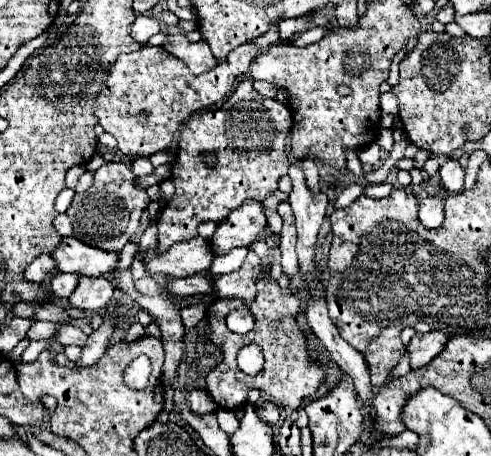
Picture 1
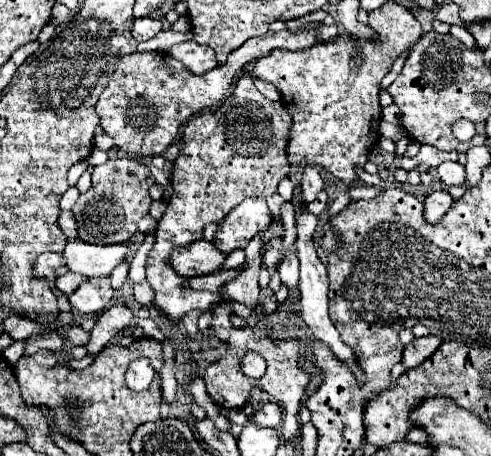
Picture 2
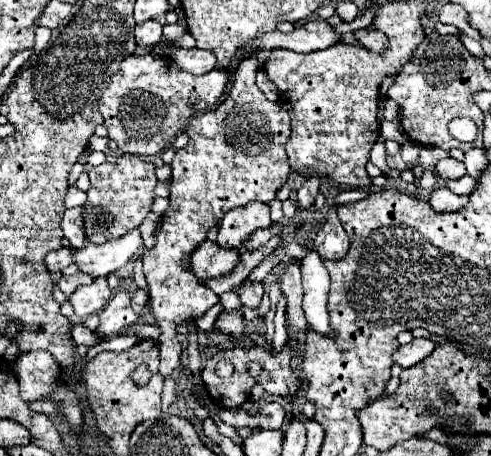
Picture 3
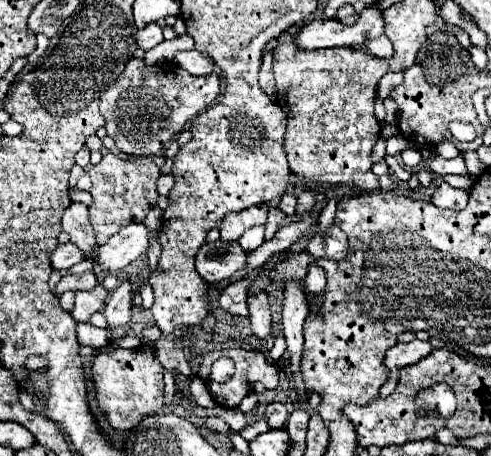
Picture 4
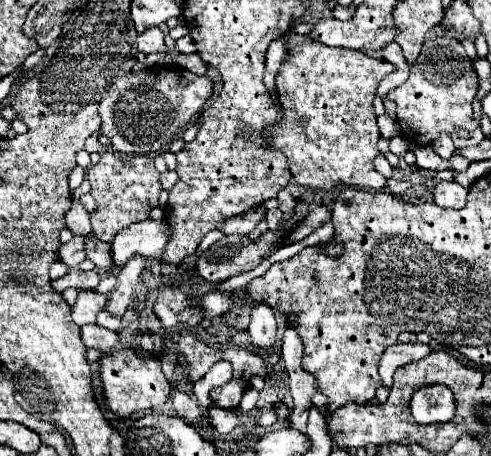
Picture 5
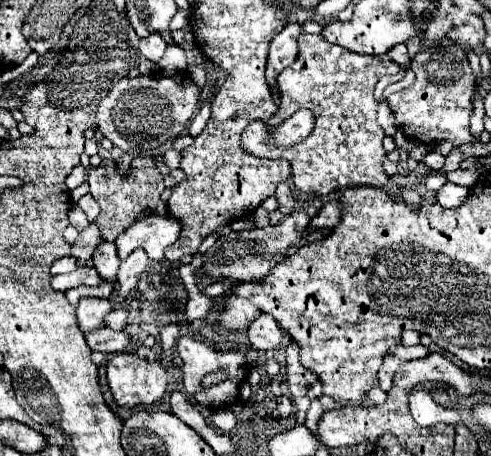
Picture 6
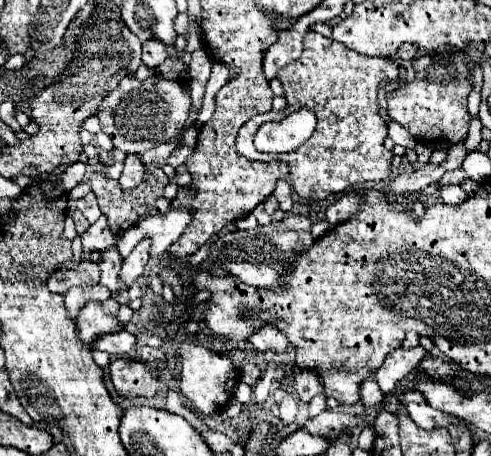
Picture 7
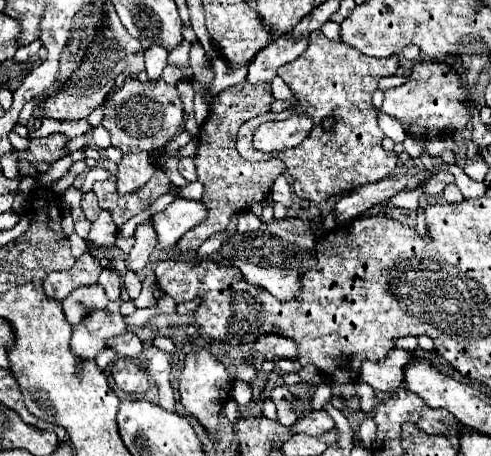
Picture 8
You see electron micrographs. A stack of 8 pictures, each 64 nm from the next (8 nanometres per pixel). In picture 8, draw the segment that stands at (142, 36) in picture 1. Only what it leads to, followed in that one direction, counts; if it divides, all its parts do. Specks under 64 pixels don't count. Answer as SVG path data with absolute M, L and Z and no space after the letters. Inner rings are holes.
M152 44L150 48L144 50L144 60L146 60L146 72L150 76L150 80L158 80L164 66L166 66L166 58L168 58L168 50L160 48L158 44Z

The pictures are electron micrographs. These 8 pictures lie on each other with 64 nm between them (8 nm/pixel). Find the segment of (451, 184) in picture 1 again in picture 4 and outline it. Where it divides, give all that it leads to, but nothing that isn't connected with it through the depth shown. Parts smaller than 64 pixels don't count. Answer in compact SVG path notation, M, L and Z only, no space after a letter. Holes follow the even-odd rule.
M421 148L420 153L424 158L424 164L428 170L444 176L446 174L466 174L466 164L464 164L464 158L458 156L458 158L444 159L439 155L432 155L429 148Z

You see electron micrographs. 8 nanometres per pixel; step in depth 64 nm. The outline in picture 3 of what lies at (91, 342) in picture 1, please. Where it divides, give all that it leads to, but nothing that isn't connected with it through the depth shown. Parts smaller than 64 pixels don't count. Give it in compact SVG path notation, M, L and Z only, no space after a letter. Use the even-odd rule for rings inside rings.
M124 290L114 294L114 298L104 306L104 310L98 314L98 318L100 318L100 324L94 330L94 334L102 340L116 334L118 330L138 322L138 314L132 310L132 304L130 304L130 294Z

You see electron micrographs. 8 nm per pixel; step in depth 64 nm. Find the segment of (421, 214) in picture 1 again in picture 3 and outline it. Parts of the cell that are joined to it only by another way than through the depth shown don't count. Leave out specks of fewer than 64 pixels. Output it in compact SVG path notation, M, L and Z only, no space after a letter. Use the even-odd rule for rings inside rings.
M448 188L432 190L430 200L428 200L428 204L432 206L432 210L438 212L438 214L452 212L452 210L460 210L460 208L464 208L466 202L468 202L466 196L456 196L456 194L452 194Z

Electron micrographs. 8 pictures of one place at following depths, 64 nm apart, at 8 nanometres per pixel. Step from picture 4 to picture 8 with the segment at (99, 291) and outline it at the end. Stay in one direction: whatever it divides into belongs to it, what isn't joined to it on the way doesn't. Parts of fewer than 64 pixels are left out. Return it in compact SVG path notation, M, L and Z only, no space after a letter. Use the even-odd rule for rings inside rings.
M122 300L108 302L104 310L94 310L88 314L72 334L72 352L80 358L94 358L100 350L104 350L104 344L108 338L124 334L126 324L120 314Z

